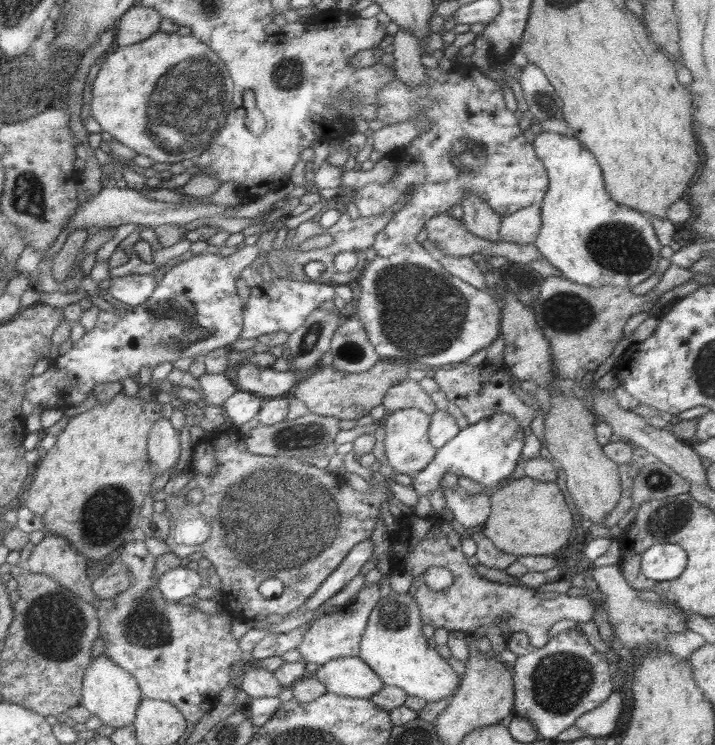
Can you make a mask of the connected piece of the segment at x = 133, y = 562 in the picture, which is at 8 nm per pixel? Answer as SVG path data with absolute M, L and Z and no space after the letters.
M134 540L127 543L123 549L122 559L128 567L128 576L132 576L132 583L128 589L115 596L114 609L100 613L99 638L104 639L105 654L113 663L132 673L139 682L143 697L173 704L182 712L187 723L197 725L200 719L219 703L221 690L231 683L230 672L233 664L247 658L240 648L239 640L230 633L235 617L223 609L206 615L194 605L165 602L157 592L160 582L154 573L157 558L148 553L144 541Z

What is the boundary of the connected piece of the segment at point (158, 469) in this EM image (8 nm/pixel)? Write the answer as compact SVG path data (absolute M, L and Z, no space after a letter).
M161 418L150 429L147 450L154 478L158 478L179 462L180 433L176 433L170 420Z

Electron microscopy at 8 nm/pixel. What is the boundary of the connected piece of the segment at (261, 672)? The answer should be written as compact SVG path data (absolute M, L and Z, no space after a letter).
M248 664L241 673L238 688L247 692L249 698L262 698L264 696L278 697L283 686L272 672Z

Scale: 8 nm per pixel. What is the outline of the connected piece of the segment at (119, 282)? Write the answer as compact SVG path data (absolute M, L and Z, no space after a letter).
M129 274L123 277L112 277L109 287L109 294L130 306L142 304L155 291L160 279L154 279L152 274Z

